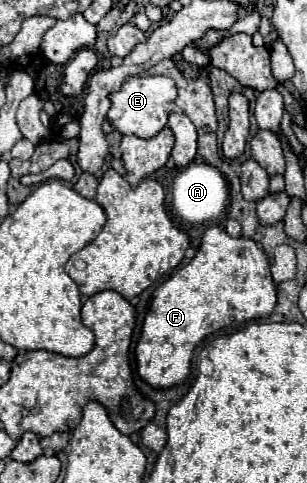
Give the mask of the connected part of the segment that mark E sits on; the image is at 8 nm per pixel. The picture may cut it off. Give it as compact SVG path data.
M131 76L121 84L121 88L109 94L111 108L107 112L107 120L121 134L135 134L139 138L151 138L159 134L167 124L165 104L177 98L175 82L167 76Z

